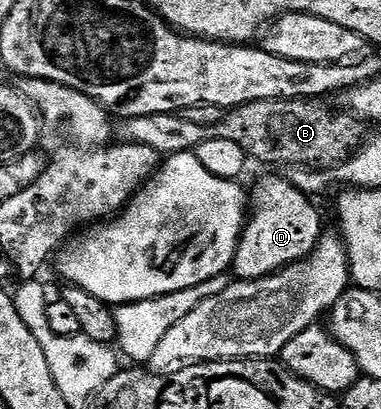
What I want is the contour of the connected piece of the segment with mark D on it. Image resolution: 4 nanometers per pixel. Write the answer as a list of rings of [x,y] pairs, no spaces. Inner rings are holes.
[[[288,177],[261,178],[251,186],[251,209],[233,257],[231,274],[246,282],[271,276],[277,270],[310,257],[321,239],[321,214],[312,197],[293,187]]]

